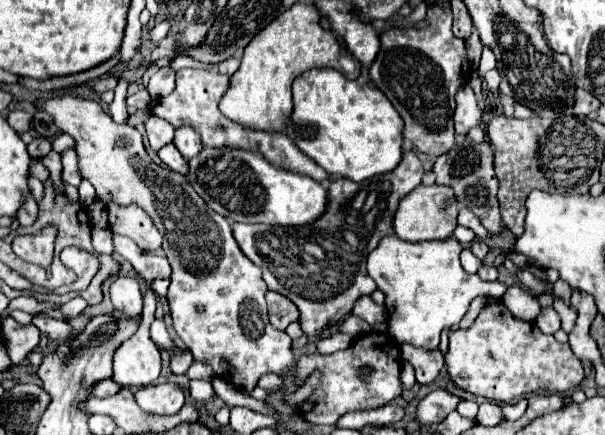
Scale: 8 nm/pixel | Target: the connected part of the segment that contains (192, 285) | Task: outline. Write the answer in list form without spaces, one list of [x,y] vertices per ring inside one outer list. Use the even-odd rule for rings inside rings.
[[[63,96],[53,98],[47,102],[41,102],[39,108],[53,116],[55,124],[67,132],[75,140],[75,152],[77,152],[77,170],[81,178],[89,180],[97,192],[97,198],[101,202],[115,202],[119,206],[127,204],[139,204],[143,208],[155,228],[167,238],[163,240],[163,250],[167,254],[167,260],[171,264],[171,286],[167,292],[169,312],[173,318],[173,328],[177,336],[183,340],[183,344],[189,348],[195,360],[205,360],[213,366],[217,376],[231,382],[235,388],[243,392],[251,392],[257,386],[257,380],[267,374],[275,372],[279,376],[285,376],[293,370],[295,358],[291,352],[291,338],[275,330],[267,318],[267,304],[265,304],[265,292],[267,286],[261,278],[261,268],[255,266],[237,246],[231,224],[225,220],[225,216],[217,214],[215,210],[207,208],[207,204],[201,200],[201,196],[191,188],[187,178],[183,174],[171,172],[167,168],[161,168],[153,164],[153,160],[147,156],[145,146],[141,142],[141,134],[131,126],[119,126],[111,120],[111,116],[101,108],[101,104],[93,98],[77,98],[77,96]]]

